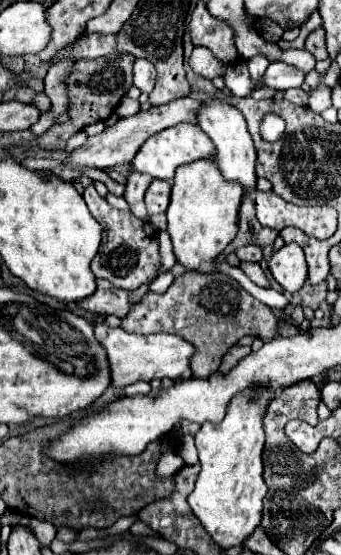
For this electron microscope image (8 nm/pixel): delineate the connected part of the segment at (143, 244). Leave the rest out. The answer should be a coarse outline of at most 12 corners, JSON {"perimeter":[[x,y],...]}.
{"perimeter":[[92,184],[82,196],[104,227],[96,278],[136,290],[156,278],[158,234],[110,206]]}

